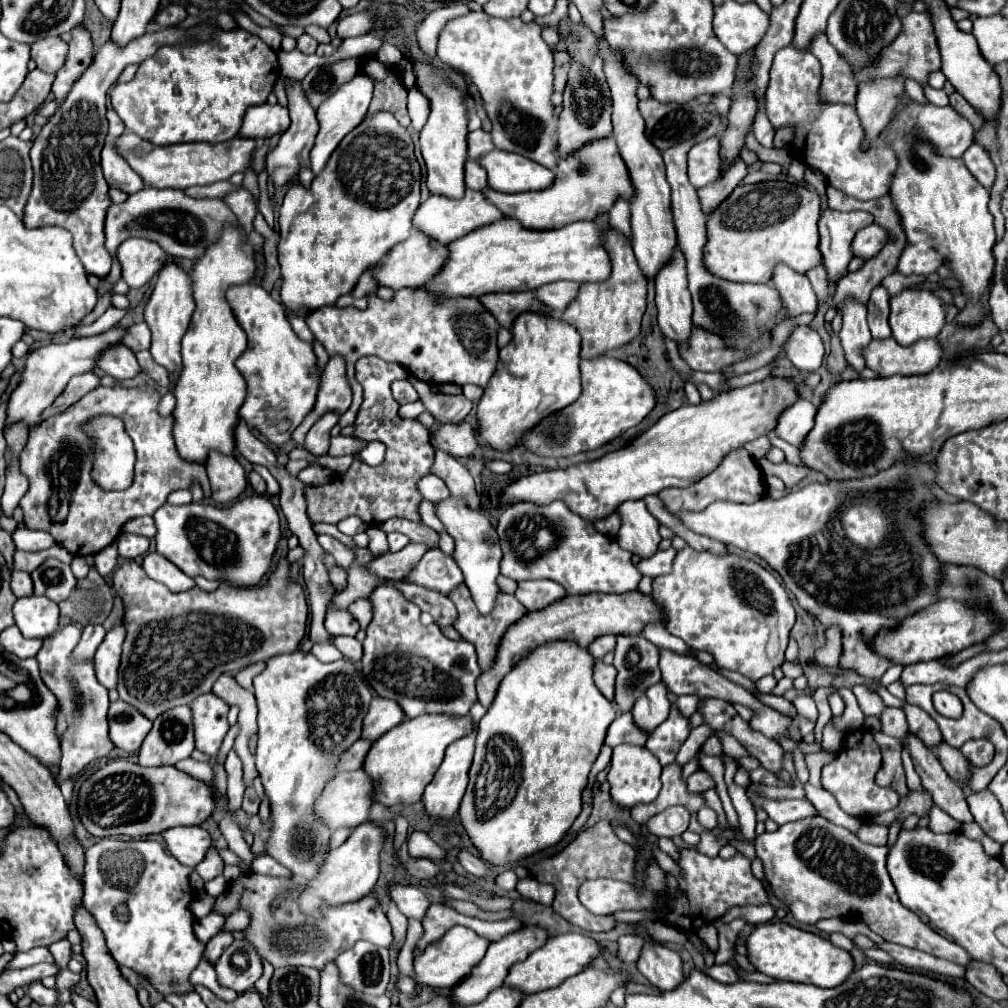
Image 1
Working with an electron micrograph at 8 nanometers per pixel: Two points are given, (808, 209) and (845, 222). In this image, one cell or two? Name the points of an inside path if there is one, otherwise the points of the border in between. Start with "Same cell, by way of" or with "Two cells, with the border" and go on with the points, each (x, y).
Two cells, with the border (822, 214), (822, 217), (818, 222), (819, 251), (821, 252), (822, 264)

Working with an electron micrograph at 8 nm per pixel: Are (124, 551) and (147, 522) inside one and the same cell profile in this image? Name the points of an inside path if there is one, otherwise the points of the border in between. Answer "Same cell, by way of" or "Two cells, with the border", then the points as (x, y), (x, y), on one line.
Two cells, with the border (122, 532), (129, 532), (132, 534), (142, 535), (150, 539)

